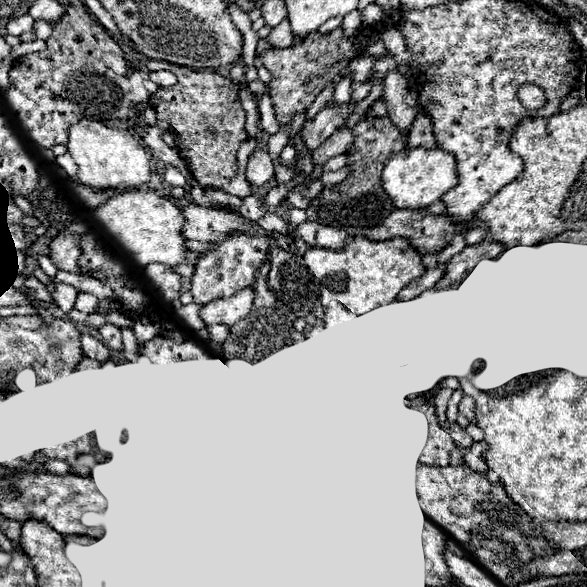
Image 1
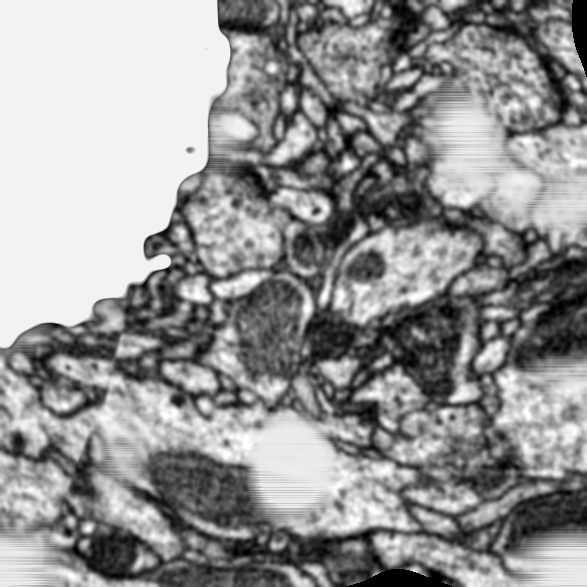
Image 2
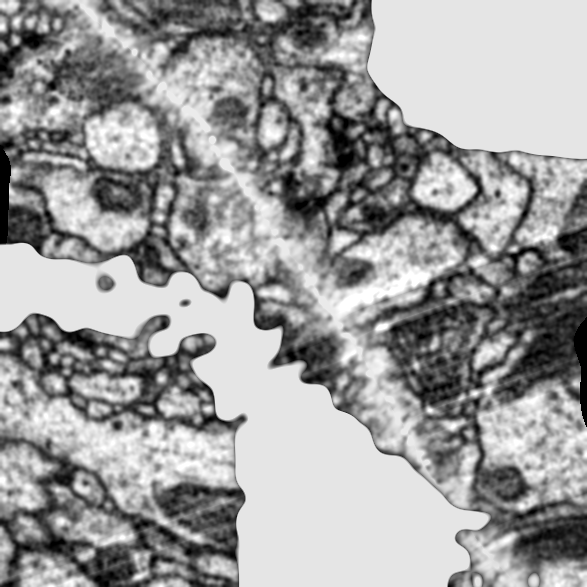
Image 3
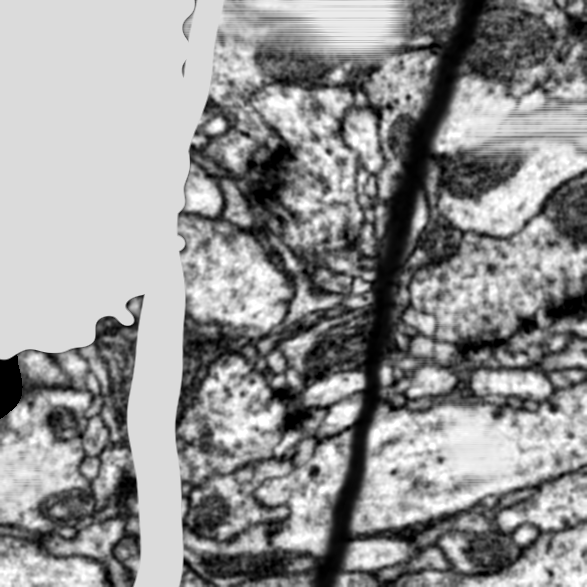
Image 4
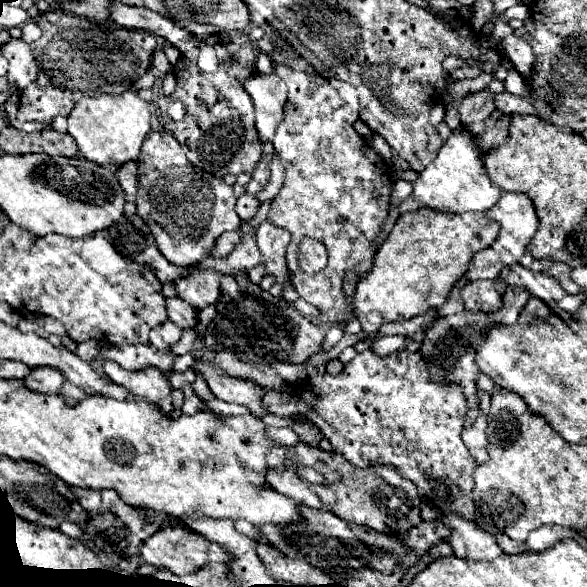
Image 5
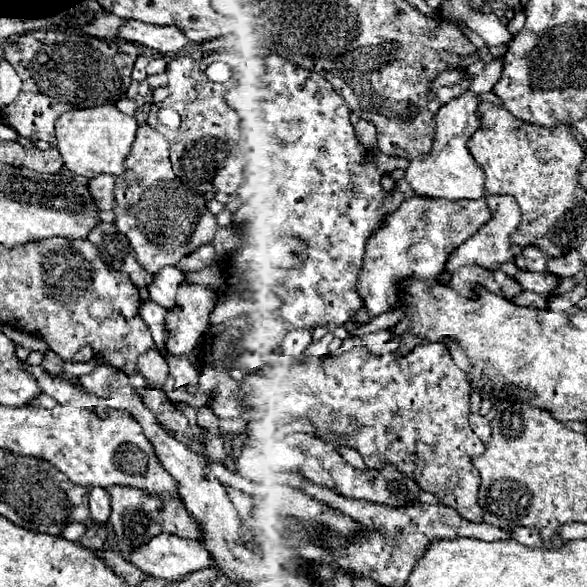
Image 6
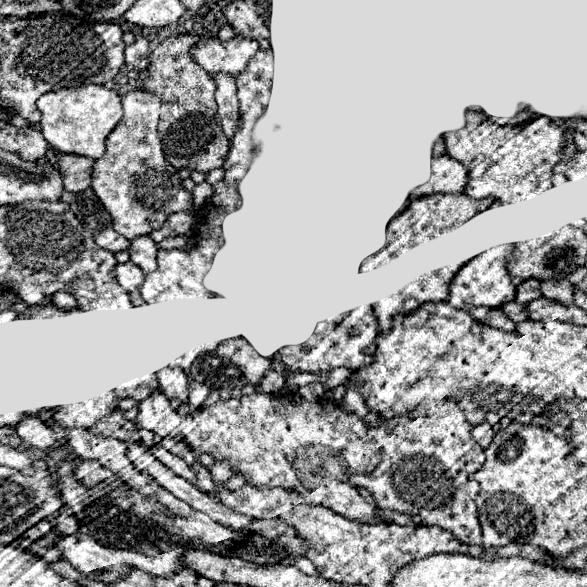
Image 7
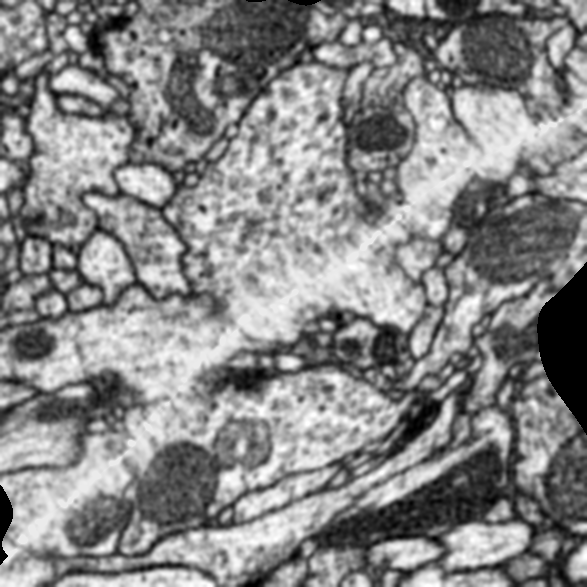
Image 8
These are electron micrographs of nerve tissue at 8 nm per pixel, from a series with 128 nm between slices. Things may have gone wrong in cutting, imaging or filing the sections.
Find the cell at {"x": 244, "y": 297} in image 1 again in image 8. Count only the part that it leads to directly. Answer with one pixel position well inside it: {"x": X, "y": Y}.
{"x": 419, "y": 255}

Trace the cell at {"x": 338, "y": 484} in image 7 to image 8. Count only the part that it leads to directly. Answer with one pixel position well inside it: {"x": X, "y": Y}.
{"x": 281, "y": 493}

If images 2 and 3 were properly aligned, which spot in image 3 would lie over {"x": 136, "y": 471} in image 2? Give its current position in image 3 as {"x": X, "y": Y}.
{"x": 140, "y": 499}

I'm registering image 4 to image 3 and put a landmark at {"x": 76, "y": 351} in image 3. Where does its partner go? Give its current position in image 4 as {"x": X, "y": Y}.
{"x": 520, "y": 347}

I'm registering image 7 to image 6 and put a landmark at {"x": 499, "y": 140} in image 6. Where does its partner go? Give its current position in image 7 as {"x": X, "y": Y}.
{"x": 491, "y": 143}

